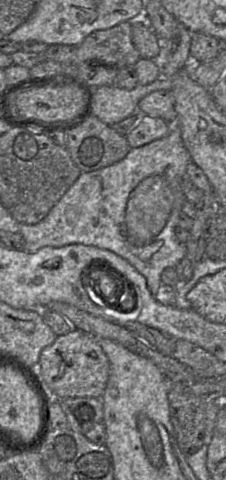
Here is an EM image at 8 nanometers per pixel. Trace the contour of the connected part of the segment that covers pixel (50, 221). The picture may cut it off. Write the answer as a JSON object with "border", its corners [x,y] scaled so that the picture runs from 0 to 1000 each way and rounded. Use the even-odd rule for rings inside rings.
{"border":[[[788,256],[748,258],[752,271],[726,285],[677,292],[642,302],[580,308],[566,321],[531,335],[416,356],[358,358],[341,375],[221,435],[212,446],[164,467],[88,465],[84,483],[106,496],[102,521],[119,527],[159,527],[190,515],[257,517],[292,510],[363,508],[491,523],[562,542],[619,571],[646,579],[655,600],[668,613],[690,621],[699,606],[708,606],[712,571],[721,563],[743,556],[774,558],[774,554],[823,533],[827,525],[823,506],[796,506],[783,500],[770,479],[788,467],[792,446],[819,419],[819,408],[805,396],[805,375],[814,365],[823,365],[823,350],[832,340],[845,335],[845,327],[801,288],[801,269]]]}

